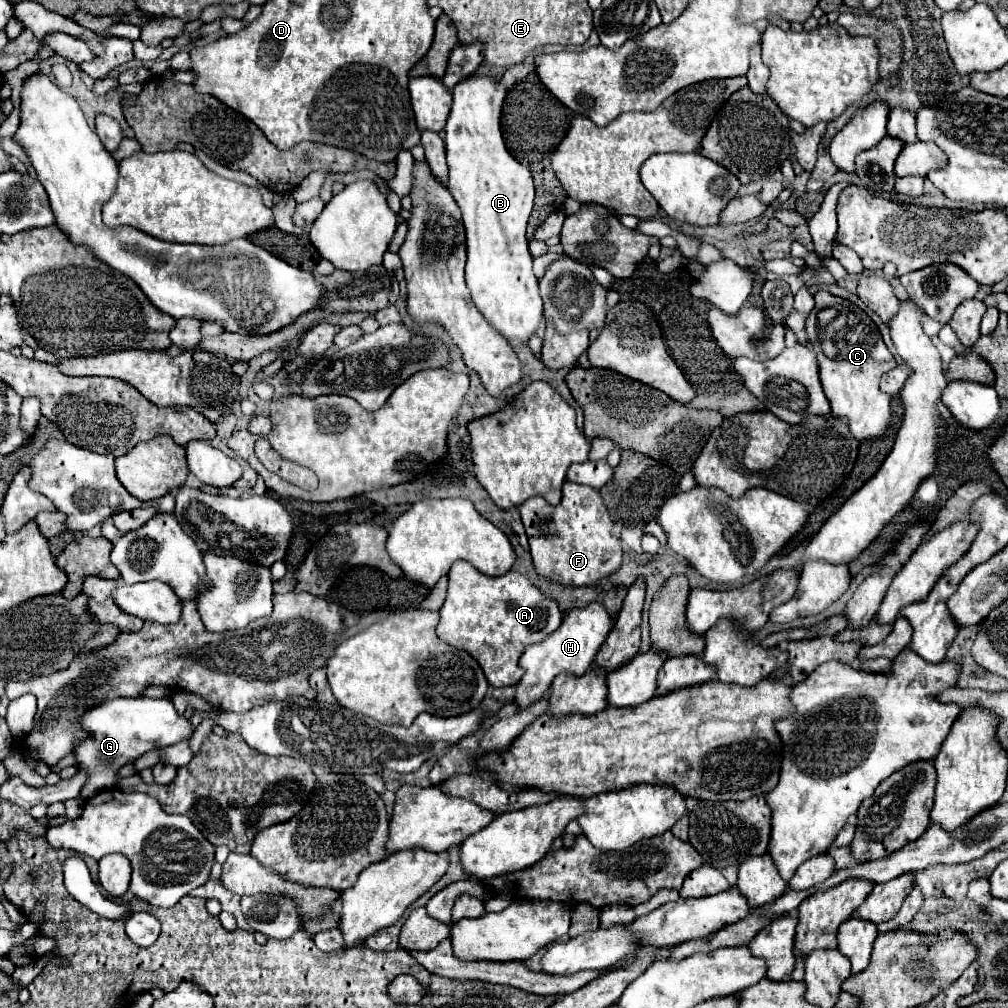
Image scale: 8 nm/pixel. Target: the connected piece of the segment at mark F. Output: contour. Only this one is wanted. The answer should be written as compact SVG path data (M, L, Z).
M565 481L565 493L559 505L549 505L543 497L531 497L519 507L519 513L539 575L557 583L583 587L593 585L619 569L623 549L619 539L611 535L613 521L597 489Z

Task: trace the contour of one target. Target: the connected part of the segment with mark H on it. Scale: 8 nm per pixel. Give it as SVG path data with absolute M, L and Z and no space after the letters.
M589 603L583 609L567 611L567 615L563 617L563 623L559 625L557 631L547 635L547 639L543 639L539 645L533 643L521 655L519 663L525 669L525 675L517 683L515 703L523 709L523 707L529 707L533 701L539 701L543 697L543 693L549 689L549 685L553 683L553 679L563 671L573 673L573 675L583 675L585 671L589 671L599 647L607 639L611 627L613 627L613 619L601 603Z

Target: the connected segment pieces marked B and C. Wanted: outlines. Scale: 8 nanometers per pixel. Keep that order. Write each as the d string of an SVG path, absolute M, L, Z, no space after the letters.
M469 75L463 83L453 87L453 107L445 125L445 147L449 165L449 191L463 213L463 225L467 233L467 287L473 295L475 305L483 311L487 321L509 341L527 343L529 337L539 329L543 315L543 303L537 287L537 277L533 275L533 257L529 253L529 243L525 237L527 221L533 209L533 179L527 167L517 163L505 143L501 133L501 109L507 95L503 81L495 81L487 75Z
M819 291L815 309L807 319L807 335L817 355L821 385L831 403L831 413L849 419L849 429L859 441L883 435L891 423L891 397L879 391L879 379L897 363L869 315L847 299Z

